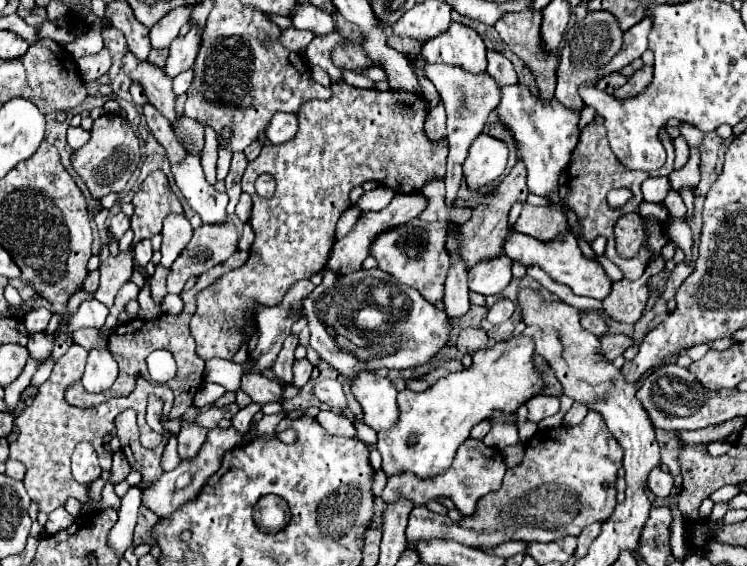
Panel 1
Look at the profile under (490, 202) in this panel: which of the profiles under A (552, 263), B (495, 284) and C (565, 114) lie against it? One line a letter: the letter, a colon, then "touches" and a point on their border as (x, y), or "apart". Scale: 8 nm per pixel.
A: touches (505, 242)
B: touches (486, 260)
C: touches (525, 175)

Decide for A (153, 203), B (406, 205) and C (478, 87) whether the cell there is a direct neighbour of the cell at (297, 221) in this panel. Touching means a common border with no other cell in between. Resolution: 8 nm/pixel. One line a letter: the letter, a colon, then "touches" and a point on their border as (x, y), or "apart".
A: apart
B: touches (328, 254)
C: touches (446, 158)

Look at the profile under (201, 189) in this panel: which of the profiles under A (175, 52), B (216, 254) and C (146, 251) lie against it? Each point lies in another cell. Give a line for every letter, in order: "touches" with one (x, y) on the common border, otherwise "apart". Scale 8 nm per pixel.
A: apart
B: touches (216, 222)
C: apart

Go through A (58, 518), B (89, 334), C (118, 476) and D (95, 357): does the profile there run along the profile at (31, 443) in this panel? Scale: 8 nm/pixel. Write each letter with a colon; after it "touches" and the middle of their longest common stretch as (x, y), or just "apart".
A: touches (55, 509)
B: touches (81, 346)
C: touches (111, 462)
D: touches (84, 366)

